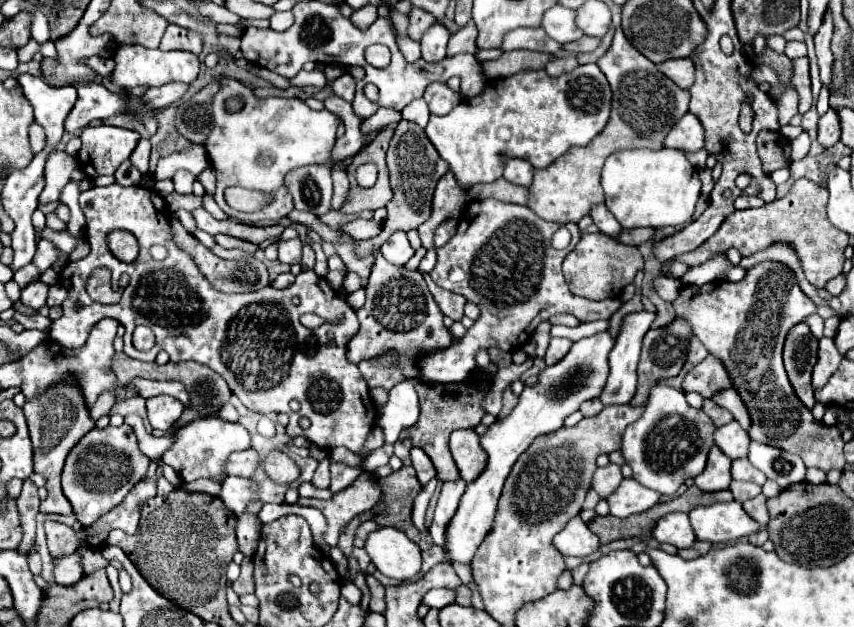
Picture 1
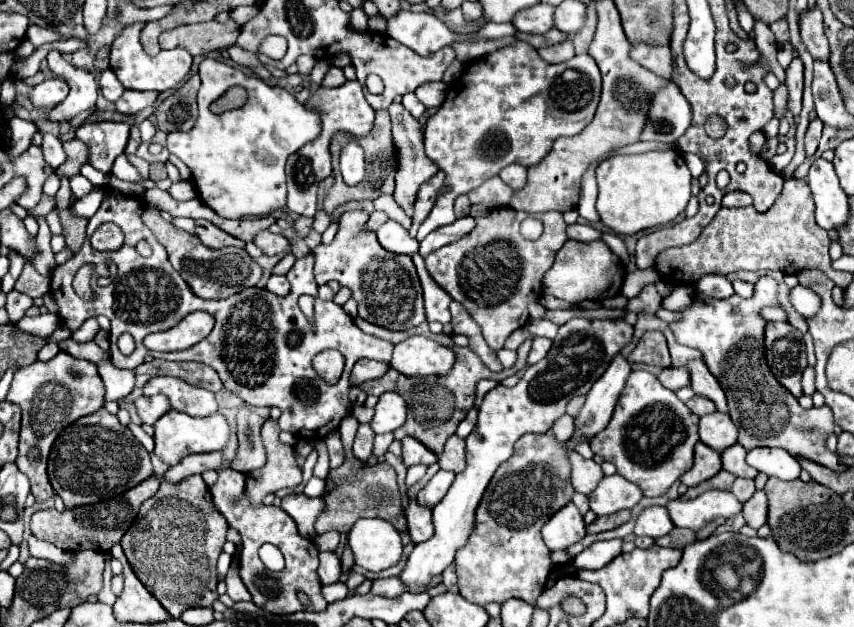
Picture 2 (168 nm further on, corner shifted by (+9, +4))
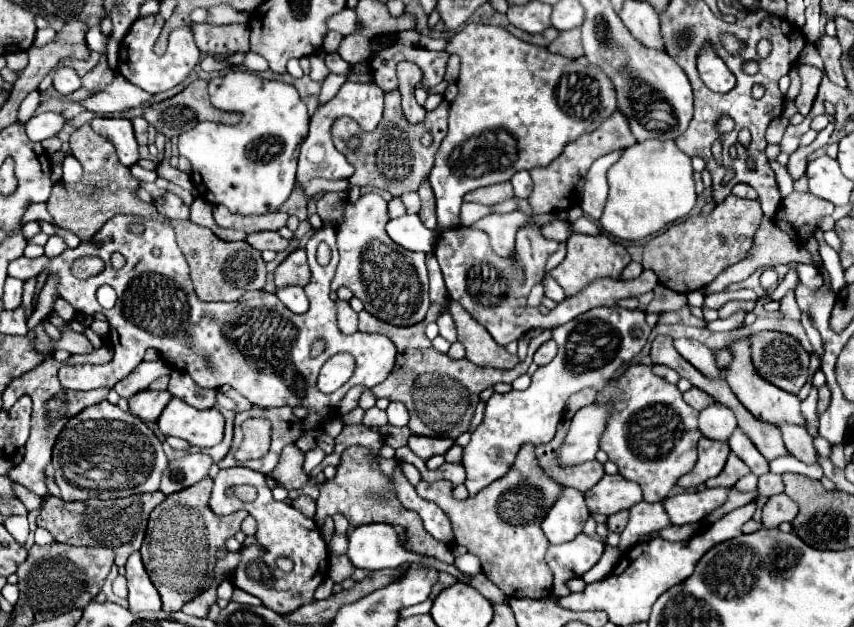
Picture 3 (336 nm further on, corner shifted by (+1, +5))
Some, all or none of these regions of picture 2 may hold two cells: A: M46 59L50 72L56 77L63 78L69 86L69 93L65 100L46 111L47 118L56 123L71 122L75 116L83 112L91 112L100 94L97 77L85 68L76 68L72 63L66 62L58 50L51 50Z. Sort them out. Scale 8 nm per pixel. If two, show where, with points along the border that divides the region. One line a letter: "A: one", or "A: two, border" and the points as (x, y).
A: one

